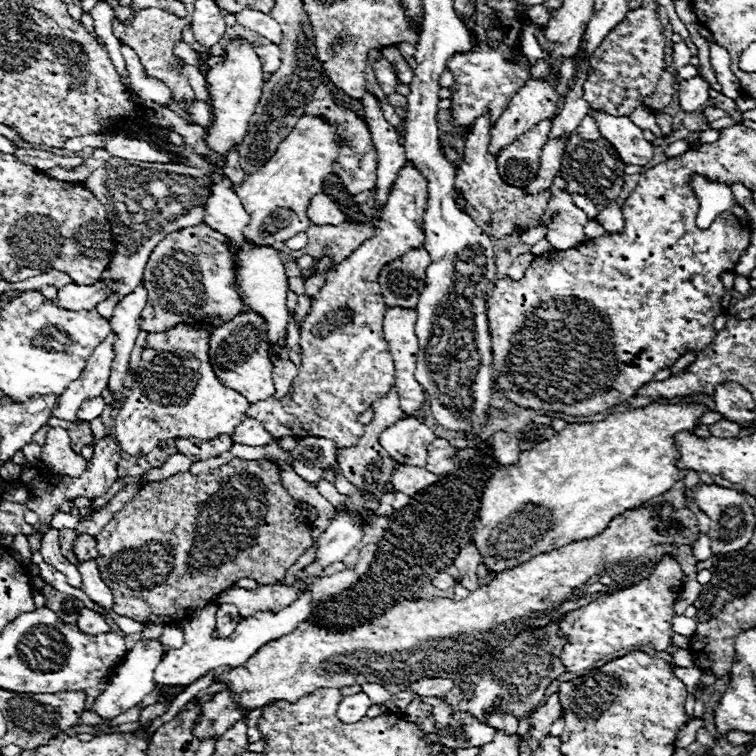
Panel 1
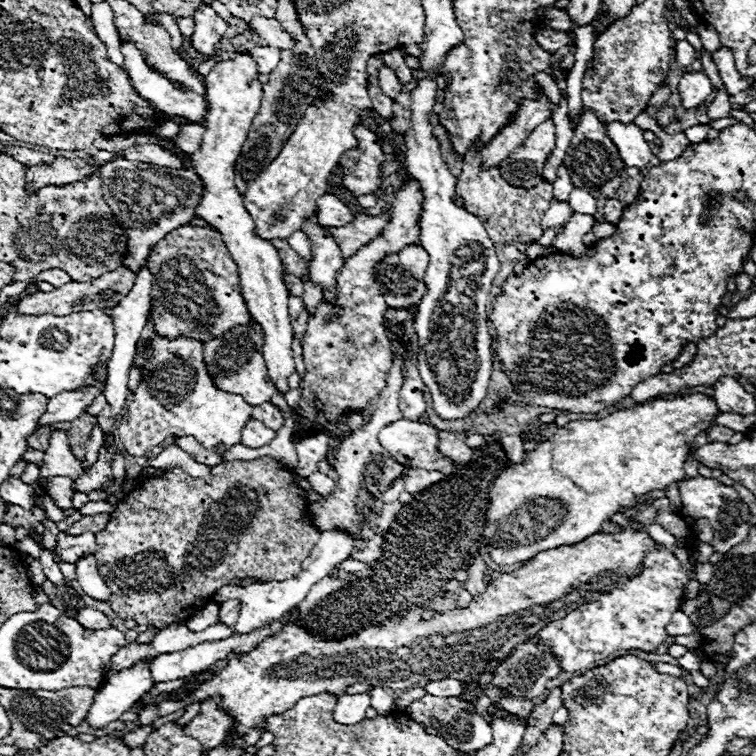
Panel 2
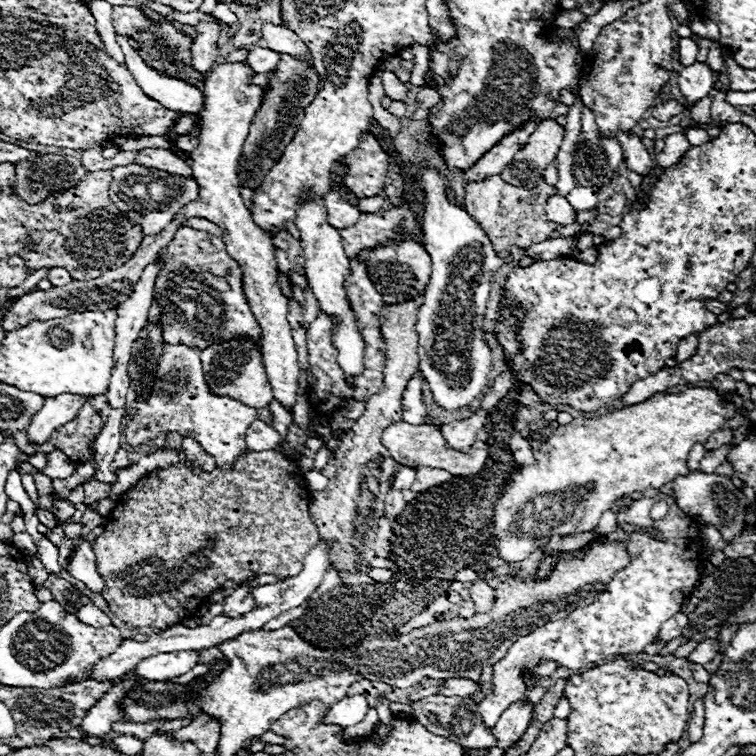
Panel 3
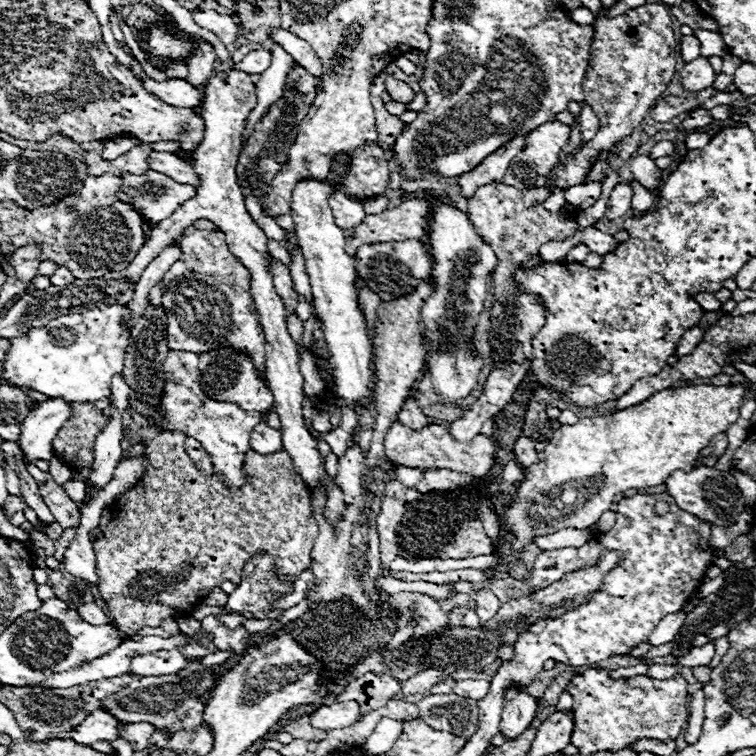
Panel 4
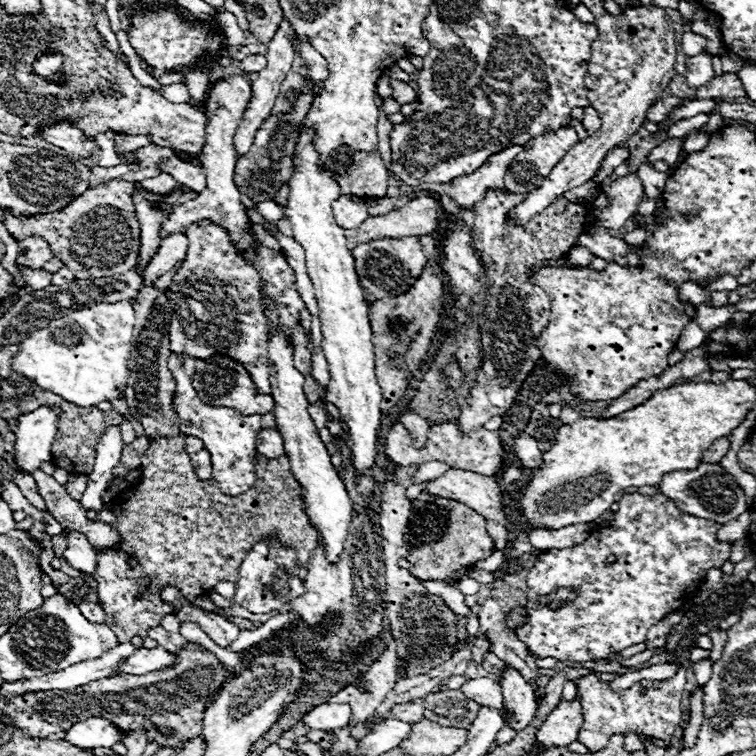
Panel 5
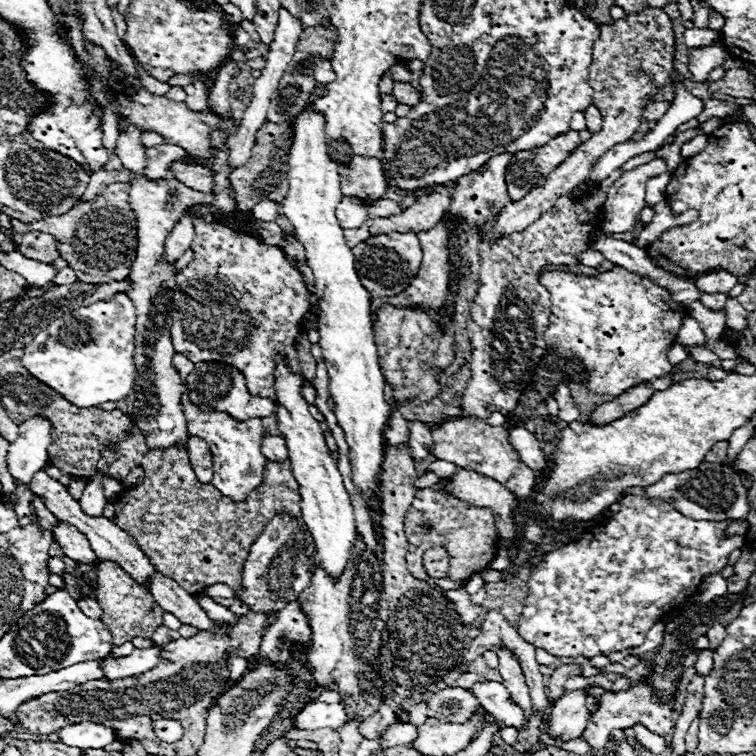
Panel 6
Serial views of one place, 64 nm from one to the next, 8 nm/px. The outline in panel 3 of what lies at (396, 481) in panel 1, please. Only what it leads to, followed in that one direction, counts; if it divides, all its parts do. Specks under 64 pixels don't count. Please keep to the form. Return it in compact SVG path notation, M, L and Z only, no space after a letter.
M418 468L416 470L416 480L412 482L410 490L412 492L424 492L424 490L428 490L432 486L438 486L438 484L444 484L452 478L454 476L450 476L448 472L438 470L438 468Z

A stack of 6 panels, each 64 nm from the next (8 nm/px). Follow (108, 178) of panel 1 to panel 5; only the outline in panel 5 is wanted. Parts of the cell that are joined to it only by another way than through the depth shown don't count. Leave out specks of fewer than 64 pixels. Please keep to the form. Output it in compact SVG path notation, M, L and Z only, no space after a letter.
M158 174L158 176L152 176L152 178L144 178L144 180L140 180L140 182L134 182L134 186L146 190L146 192L150 194L148 200L150 200L152 204L156 204L156 206L164 204L164 196L170 194L172 190L176 190L176 188L186 190L186 186L178 184L178 182L176 182L174 178L170 178L168 174Z

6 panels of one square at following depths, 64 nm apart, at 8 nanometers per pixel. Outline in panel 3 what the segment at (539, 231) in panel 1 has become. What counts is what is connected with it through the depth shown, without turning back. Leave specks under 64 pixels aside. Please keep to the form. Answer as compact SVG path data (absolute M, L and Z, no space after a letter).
M557 193L548 199L545 211L549 221L564 226L573 223L576 218L576 212L566 198Z

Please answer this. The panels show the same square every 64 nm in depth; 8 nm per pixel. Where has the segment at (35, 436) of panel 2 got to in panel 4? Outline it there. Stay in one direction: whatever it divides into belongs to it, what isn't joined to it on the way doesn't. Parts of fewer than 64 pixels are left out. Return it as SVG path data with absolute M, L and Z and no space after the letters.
M90 402L76 404L70 422L64 423L52 442L54 454L64 462L70 462L68 466L72 470L90 468L94 462L94 440L106 424L108 418L104 418L102 410L94 408Z

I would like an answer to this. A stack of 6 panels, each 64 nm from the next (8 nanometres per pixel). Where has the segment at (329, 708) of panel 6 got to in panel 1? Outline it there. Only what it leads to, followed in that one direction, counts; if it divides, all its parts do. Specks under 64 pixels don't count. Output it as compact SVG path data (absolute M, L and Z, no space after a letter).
M364 692L344 696L338 706L338 718L340 720L360 720L366 716L366 710L372 706L370 698Z

